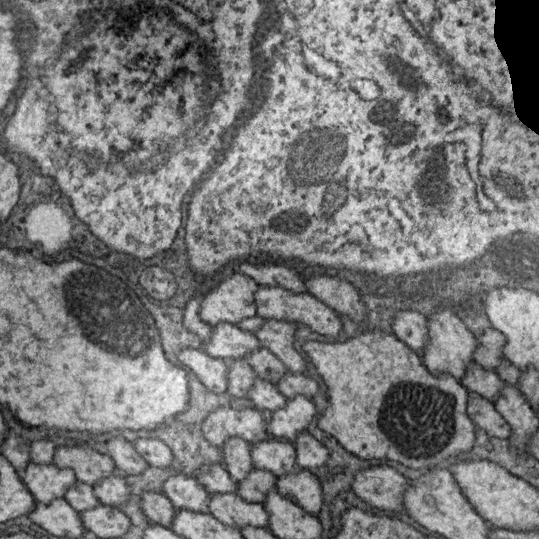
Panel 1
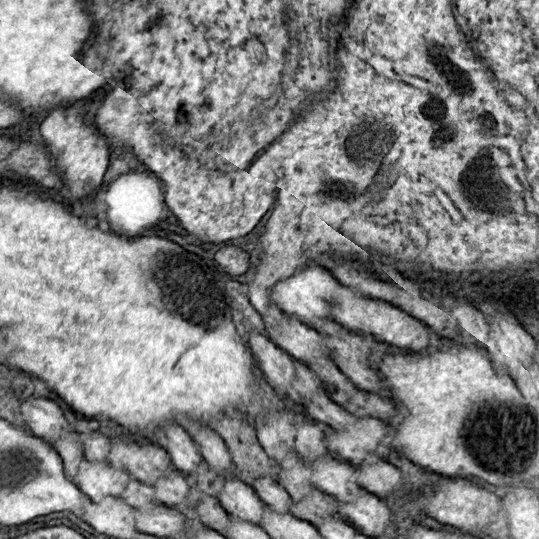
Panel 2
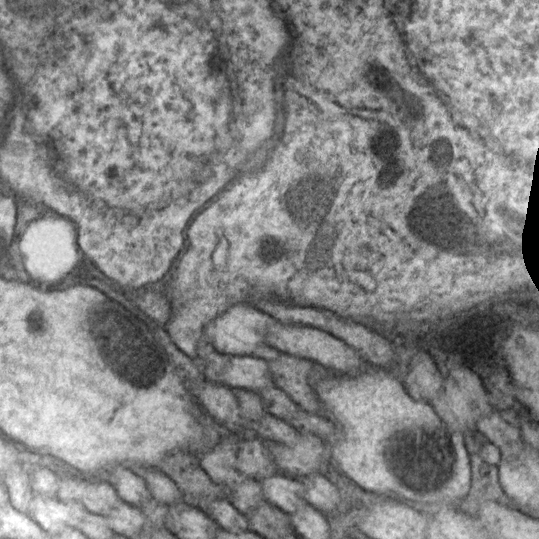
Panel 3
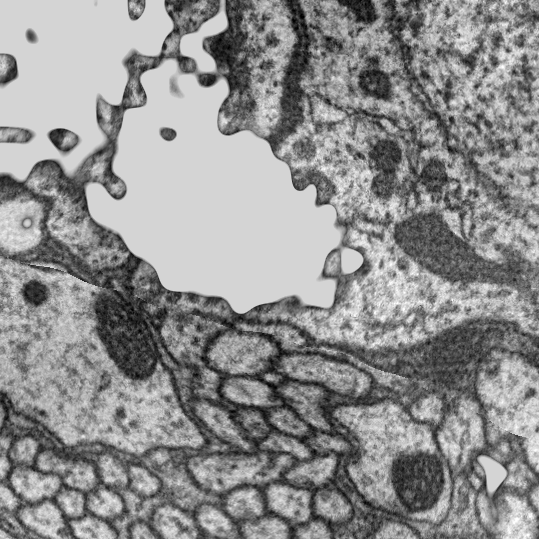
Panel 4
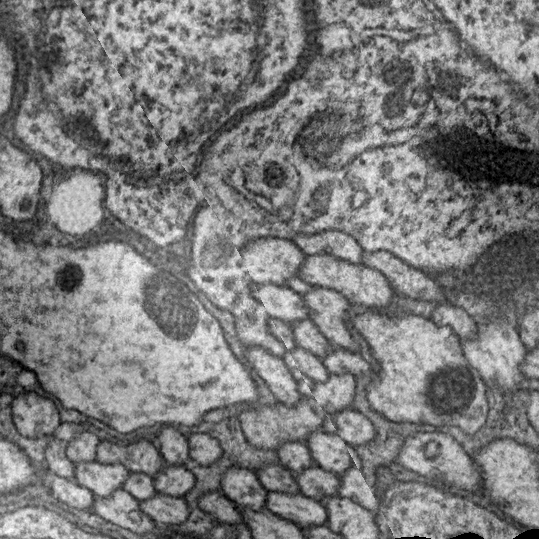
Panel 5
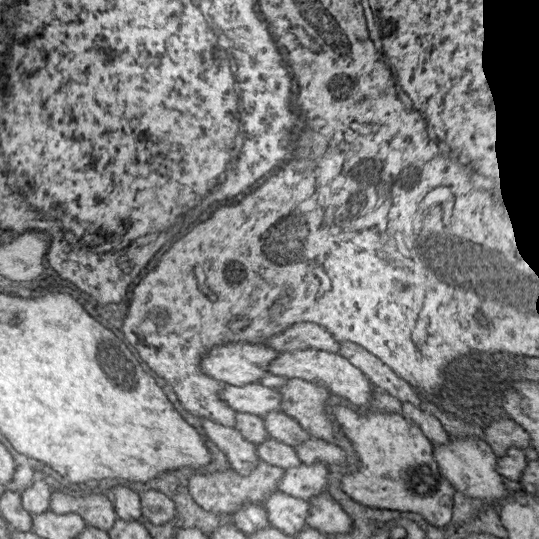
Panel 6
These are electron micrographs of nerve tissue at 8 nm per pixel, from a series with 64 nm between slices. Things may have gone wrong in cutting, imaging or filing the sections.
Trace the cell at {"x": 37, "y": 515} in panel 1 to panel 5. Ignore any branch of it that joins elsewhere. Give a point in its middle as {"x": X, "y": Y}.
{"x": 121, "y": 509}

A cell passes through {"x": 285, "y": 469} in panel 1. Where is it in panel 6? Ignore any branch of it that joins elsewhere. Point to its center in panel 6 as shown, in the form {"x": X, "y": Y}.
{"x": 286, "y": 512}

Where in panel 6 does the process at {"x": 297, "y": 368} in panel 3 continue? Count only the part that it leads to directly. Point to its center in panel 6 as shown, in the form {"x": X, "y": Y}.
{"x": 305, "y": 402}

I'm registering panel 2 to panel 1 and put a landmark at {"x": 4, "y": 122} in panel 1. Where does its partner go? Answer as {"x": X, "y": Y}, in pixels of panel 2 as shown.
{"x": 103, "y": 99}

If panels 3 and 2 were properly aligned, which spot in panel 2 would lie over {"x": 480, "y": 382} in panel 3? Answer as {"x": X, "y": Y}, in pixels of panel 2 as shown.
{"x": 534, "y": 344}

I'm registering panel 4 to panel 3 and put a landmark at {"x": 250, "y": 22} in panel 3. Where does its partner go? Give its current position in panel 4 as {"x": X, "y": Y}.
{"x": 257, "y": 16}

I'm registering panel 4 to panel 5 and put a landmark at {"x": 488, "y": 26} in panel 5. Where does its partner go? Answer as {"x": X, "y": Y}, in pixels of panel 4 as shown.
{"x": 475, "y": 130}

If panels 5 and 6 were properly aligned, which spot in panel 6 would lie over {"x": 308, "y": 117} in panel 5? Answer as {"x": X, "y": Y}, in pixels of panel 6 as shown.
{"x": 276, "y": 213}

